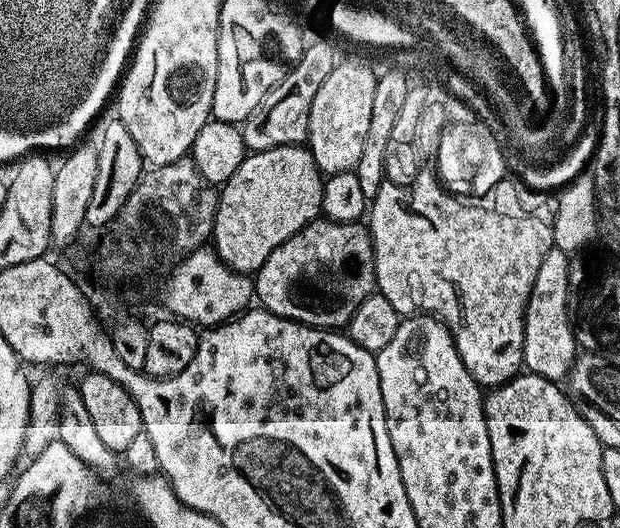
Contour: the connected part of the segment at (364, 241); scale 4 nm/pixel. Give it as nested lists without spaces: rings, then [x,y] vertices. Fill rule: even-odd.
[[[319,218],[305,224],[299,232],[292,234],[292,238],[268,254],[264,266],[260,266],[256,274],[256,300],[261,307],[286,320],[309,324],[311,328],[338,330],[349,325],[354,311],[375,292],[374,247],[369,231],[361,223],[341,224]]]

